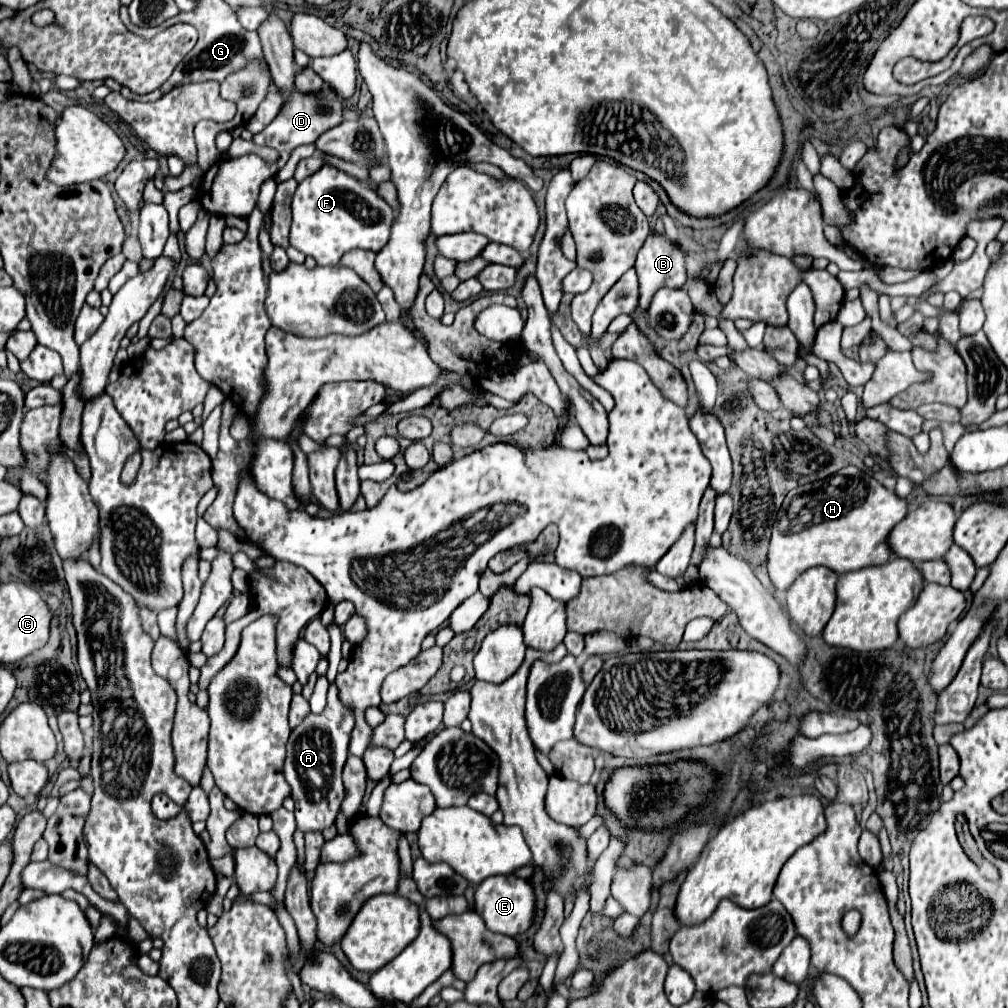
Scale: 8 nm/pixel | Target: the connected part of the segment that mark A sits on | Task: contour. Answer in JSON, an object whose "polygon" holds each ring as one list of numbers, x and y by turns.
{"polygon":[[330,685,328,705,322,715,308,715,302,725,298,725,286,745,284,775,292,787,292,799,296,801,296,825,298,831,324,831,334,825,336,813,344,799,342,767,348,757,348,739,354,727,352,713,338,701,336,685]]}

